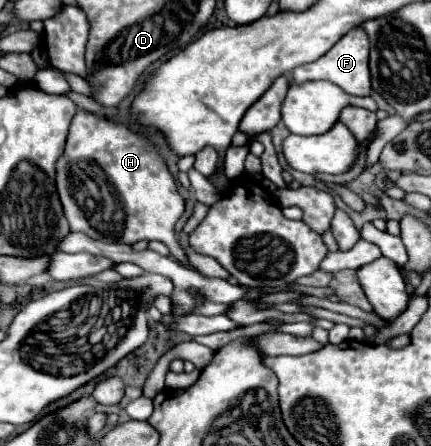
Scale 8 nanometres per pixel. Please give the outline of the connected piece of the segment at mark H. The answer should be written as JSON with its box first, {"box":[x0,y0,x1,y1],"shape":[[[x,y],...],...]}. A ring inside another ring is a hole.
{"box":[56,110,188,264],"shape":[[[84,110],[76,112],[66,150],[62,160],[58,160],[56,188],[72,232],[82,232],[98,240],[118,240],[122,244],[160,240],[168,246],[172,258],[188,264],[188,256],[174,234],[174,224],[184,214],[184,198],[178,192],[178,184],[158,152],[126,126]],[[68,196],[74,198],[78,212],[68,212]]]}

